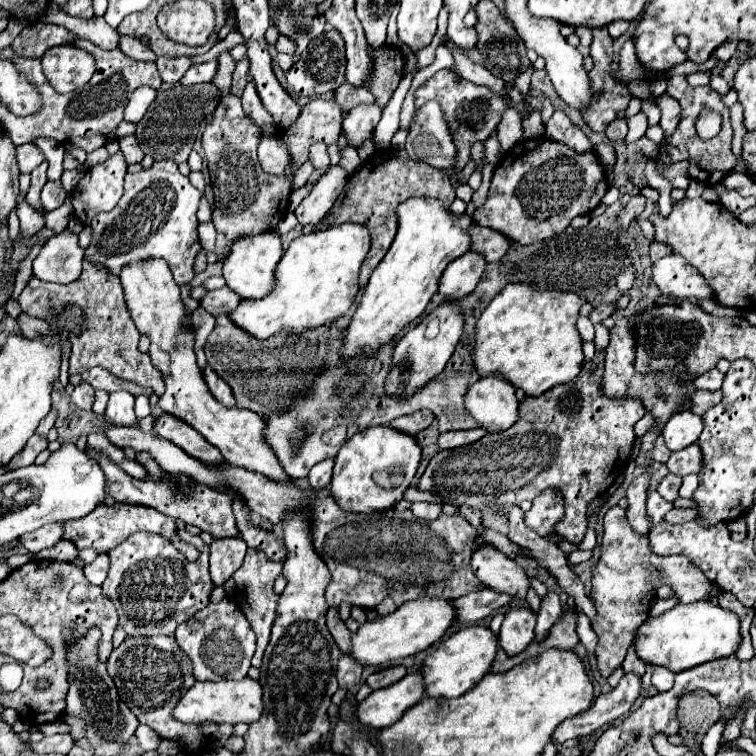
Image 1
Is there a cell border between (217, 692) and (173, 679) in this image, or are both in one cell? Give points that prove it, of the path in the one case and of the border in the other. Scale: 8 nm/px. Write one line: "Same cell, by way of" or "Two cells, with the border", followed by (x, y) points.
Two cells, with the border (197, 680), (193, 687), (189, 688), (189, 691), (185, 692), (184, 696), (181, 696), (176, 708), (173, 708), (173, 718), (182, 723), (202, 724)

